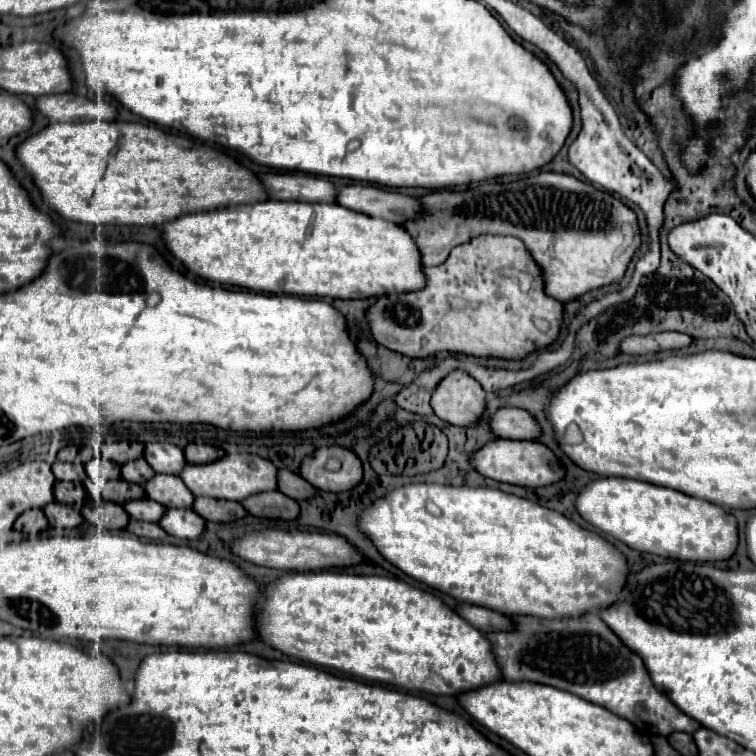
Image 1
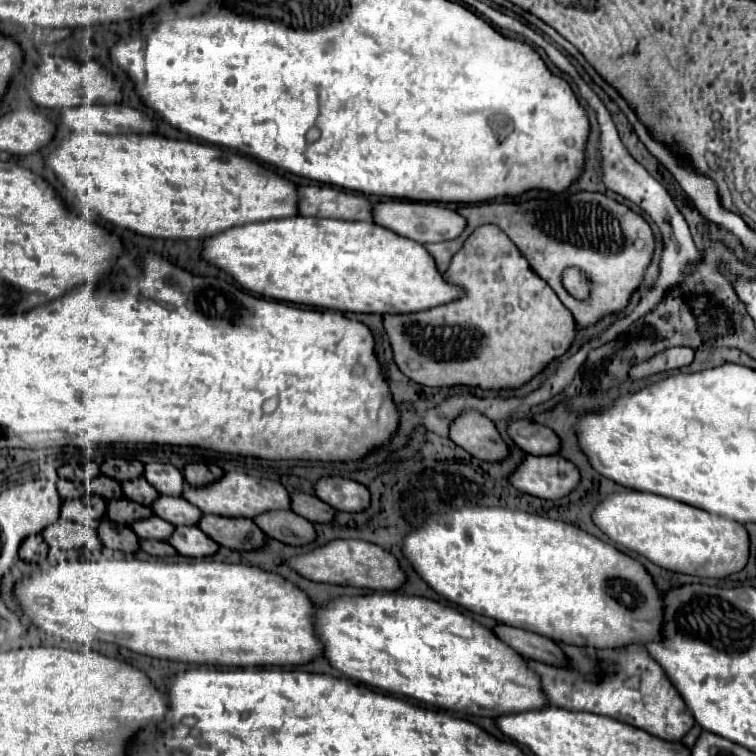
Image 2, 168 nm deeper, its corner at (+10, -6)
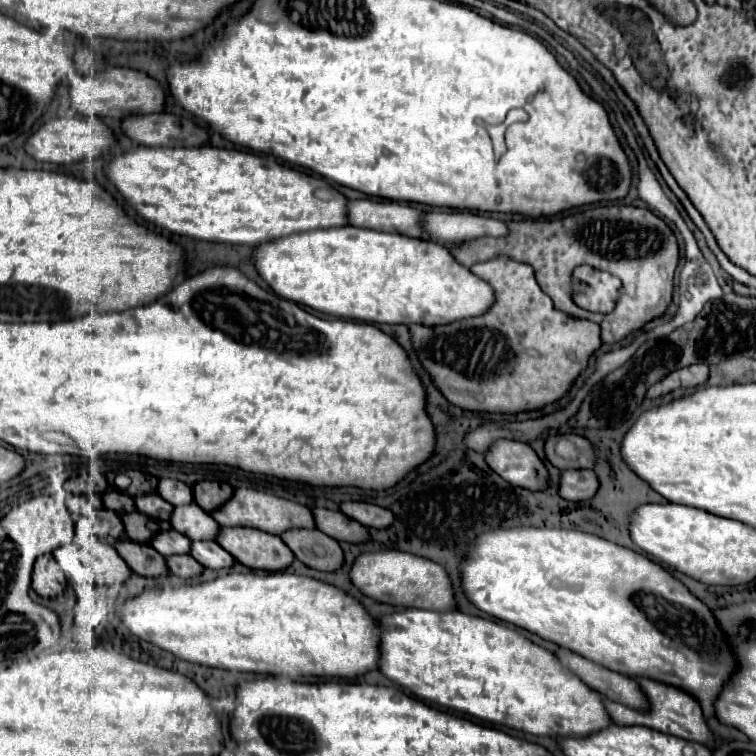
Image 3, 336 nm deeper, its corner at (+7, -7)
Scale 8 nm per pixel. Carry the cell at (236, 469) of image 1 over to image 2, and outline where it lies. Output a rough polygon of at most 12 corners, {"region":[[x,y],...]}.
{"region":[[237,471],[213,485],[185,483],[203,513],[255,517],[289,509],[281,483]]}

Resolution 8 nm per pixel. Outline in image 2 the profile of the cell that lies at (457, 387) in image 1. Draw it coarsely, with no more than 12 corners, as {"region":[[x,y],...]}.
{"region":[[475,409],[451,419],[449,439],[483,461],[507,455],[493,421]]}

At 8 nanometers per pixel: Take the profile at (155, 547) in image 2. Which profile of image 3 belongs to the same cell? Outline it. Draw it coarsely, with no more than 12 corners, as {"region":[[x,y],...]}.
{"region":[[192,556],[166,558],[172,574],[182,580],[196,578],[204,566]]}

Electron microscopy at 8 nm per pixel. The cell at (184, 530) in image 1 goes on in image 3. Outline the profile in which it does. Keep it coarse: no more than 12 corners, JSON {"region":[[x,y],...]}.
{"region":[[192,542],[204,568],[230,568],[234,558],[218,542]]}

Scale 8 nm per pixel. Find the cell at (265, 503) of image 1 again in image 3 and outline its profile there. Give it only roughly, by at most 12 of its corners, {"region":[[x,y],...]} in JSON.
{"region":[[316,528],[288,530],[282,540],[314,570],[344,564],[340,544]]}

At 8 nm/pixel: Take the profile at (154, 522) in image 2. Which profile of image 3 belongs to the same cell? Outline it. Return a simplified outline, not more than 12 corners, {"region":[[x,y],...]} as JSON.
{"region":[[176,530],[150,542],[162,556],[190,554],[190,540]]}

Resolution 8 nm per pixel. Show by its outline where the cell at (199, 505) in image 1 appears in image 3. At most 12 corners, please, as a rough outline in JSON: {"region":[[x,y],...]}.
{"region":[[222,528],[216,540],[252,570],[284,570],[294,554],[280,536]]}

